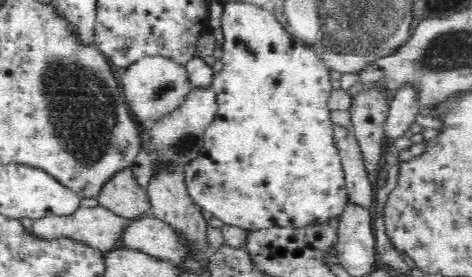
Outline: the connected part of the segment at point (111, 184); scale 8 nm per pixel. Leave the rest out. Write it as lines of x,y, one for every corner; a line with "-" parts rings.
130,164
113,171
102,182
95,198
102,206
130,219
150,213
148,194
138,184

